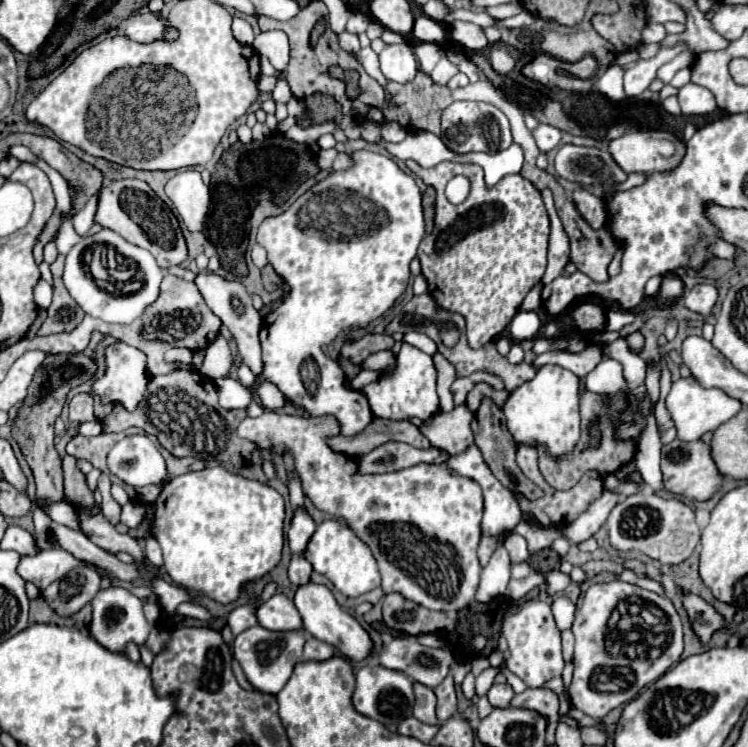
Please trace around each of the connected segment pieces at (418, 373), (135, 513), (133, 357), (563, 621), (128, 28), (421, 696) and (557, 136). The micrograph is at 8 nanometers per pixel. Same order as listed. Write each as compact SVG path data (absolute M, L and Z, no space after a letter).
M403 343L395 367L389 373L383 373L377 381L363 387L361 393L367 397L373 417L391 419L391 421L403 421L411 417L429 419L435 413L439 413L439 397L435 385L437 385L437 369L431 355L423 353L421 349L409 343Z
M133 501L127 503L121 511L121 523L125 523L129 529L137 527L143 521L143 517L145 517L145 509Z
M115 343L107 347L107 373L95 381L93 395L109 403L121 403L125 409L133 411L149 381L145 373L145 355L125 343Z
M557 597L553 601L553 617L555 617L555 623L561 631L565 629L571 629L573 625L573 619L575 619L575 603L571 603L567 597Z
M135 13L125 21L123 35L129 41L137 43L149 43L161 37L177 37L177 31L165 25L165 19L155 17L153 13Z
M413 681L413 691L415 691L413 716L421 719L423 723L431 723L431 725L439 723L435 717L435 693L433 693L433 689Z
M539 123L539 125L531 131L531 135L533 135L537 147L539 147L543 153L555 149L555 147L559 145L559 141L561 141L561 131L559 131L557 127L543 125L543 123Z

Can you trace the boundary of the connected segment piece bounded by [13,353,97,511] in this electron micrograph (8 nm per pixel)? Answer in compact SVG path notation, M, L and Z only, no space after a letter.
M75 353L75 355L51 355L43 361L41 369L37 371L37 377L33 379L33 385L29 387L29 397L23 401L23 407L19 409L17 419L13 421L13 437L17 439L17 443L23 449L23 455L27 457L29 467L33 469L35 475L35 483L37 483L37 495L35 495L35 507L45 511L45 503L49 501L63 501L63 471L61 471L61 459L55 451L53 445L53 425L55 419L61 415L61 409L65 405L67 393L93 379L97 371L97 363L83 355L83 353Z

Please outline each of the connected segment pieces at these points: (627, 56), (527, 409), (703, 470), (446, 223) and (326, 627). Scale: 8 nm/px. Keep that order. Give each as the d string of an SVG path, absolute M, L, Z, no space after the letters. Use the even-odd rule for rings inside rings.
M683 41L675 43L673 47L661 49L651 59L639 57L637 51L623 51L621 53L621 67L625 71L625 75L623 75L623 87L625 87L627 97L641 95L651 85L651 81L657 77L657 69L661 65L665 65L667 61L671 61L675 55L679 55L685 47L687 45ZM677 45L681 45L681 49L677 49Z
M543 365L531 381L509 393L503 413L517 443L543 443L553 457L559 457L579 441L579 377L559 365Z
M675 439L669 445L663 445L661 449L661 473L663 473L663 489L681 495L693 501L707 501L713 497L713 493L721 487L723 475L717 473L717 467L713 465L713 459L709 455L709 445L703 441L681 441Z
M407 159L407 167L423 179L425 185L433 185L437 191L437 205L435 205L435 229L427 235L419 245L419 261L421 273L429 283L429 295L435 303L447 311L455 311L465 317L467 321L467 341L473 349L489 343L497 337L515 317L519 311L525 295L533 285L537 285L545 273L547 265L547 241L549 241L549 217L541 199L541 193L533 187L531 181L523 179L521 175L507 175L497 185L485 187L483 169L479 165L459 165L443 161L431 169L423 169L417 161ZM455 175L465 175L471 183L469 197L459 203L451 205L445 199L445 185Z
M315 583L301 585L297 589L297 593L295 593L295 607L303 617L305 631L309 631L319 641L325 641L325 643L333 645L351 663L363 661L363 659L367 659L371 655L371 651L373 651L371 637L367 635L367 631L347 611L343 611L337 605L333 593L325 585L315 585Z

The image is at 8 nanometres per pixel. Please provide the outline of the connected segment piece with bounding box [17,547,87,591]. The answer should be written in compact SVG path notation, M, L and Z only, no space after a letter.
M51 547L33 557L21 557L17 573L21 573L21 577L25 577L25 581L31 581L41 591L45 591L53 581L63 579L71 569L85 567L85 565L87 563L75 559L65 549Z

